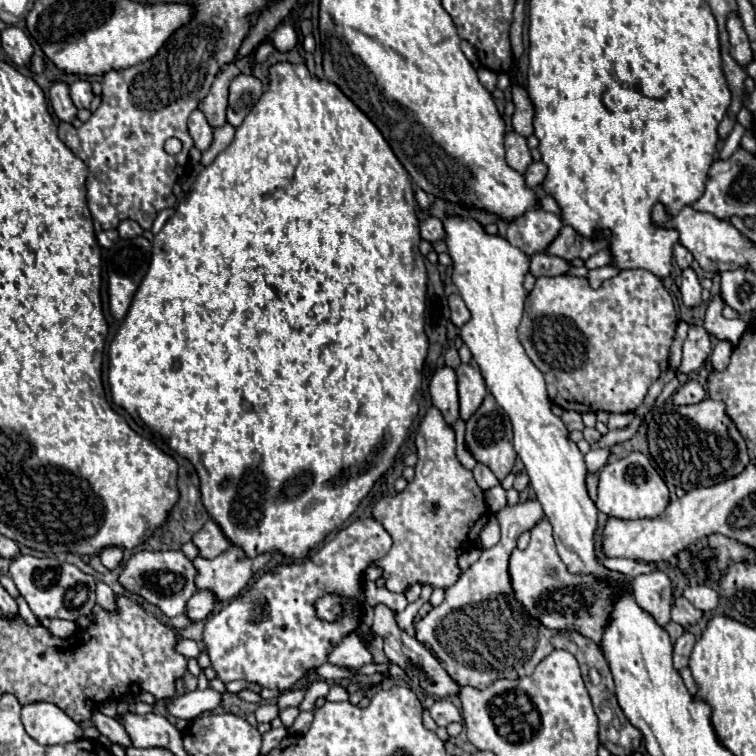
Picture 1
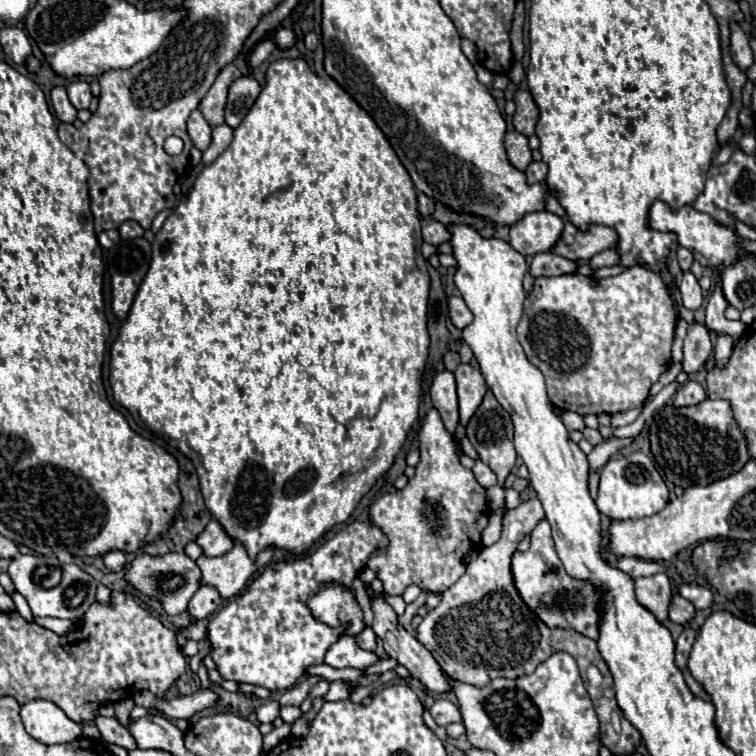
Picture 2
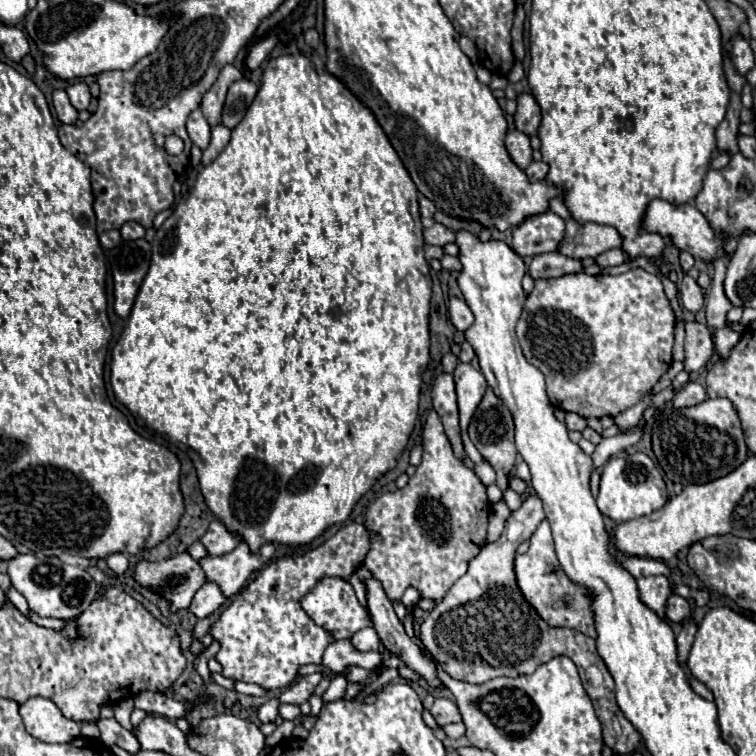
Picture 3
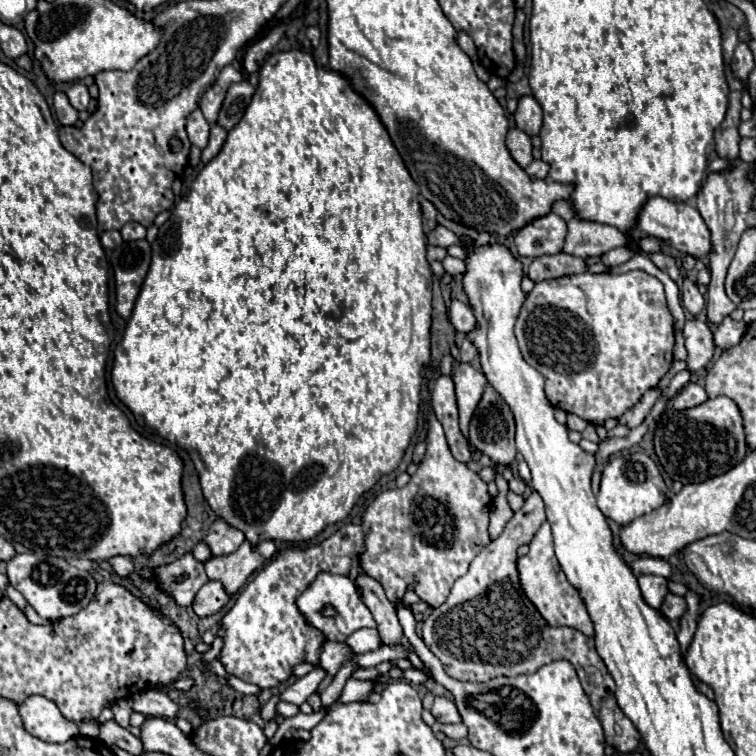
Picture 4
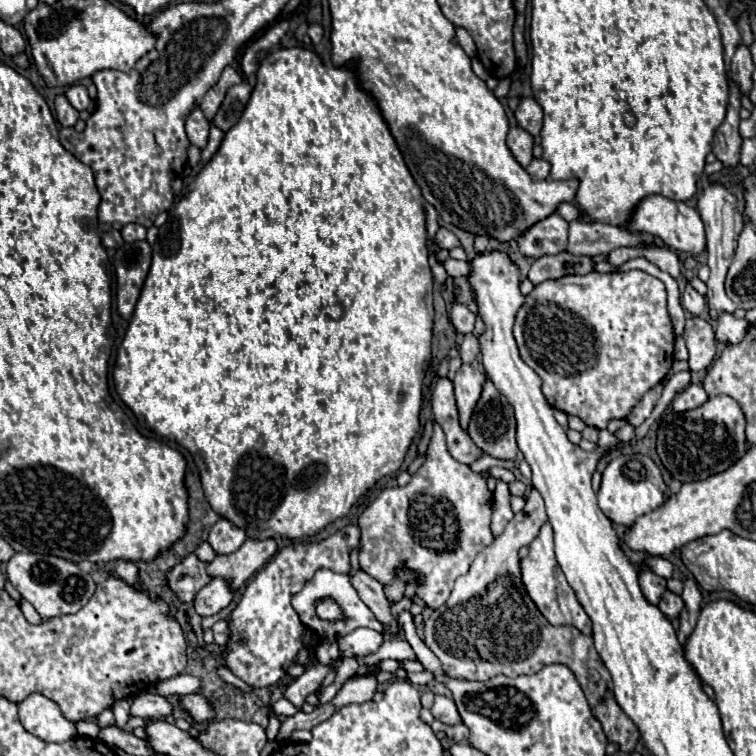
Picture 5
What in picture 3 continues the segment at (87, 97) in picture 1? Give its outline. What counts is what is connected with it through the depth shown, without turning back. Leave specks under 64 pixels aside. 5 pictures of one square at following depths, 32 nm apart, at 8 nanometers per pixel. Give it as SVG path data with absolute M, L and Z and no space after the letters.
M74 82L68 90L66 90L68 98L70 98L70 104L76 108L76 110L86 110L88 104L90 104L90 90L84 82Z

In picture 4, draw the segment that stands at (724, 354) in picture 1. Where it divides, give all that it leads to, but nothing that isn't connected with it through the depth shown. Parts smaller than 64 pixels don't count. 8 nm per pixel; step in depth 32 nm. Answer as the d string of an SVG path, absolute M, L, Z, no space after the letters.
M724 316L724 320L714 328L714 342L722 350L726 350L726 348L738 344L742 340L744 332L746 332L746 324L742 320L738 322L738 320L730 318L730 316Z

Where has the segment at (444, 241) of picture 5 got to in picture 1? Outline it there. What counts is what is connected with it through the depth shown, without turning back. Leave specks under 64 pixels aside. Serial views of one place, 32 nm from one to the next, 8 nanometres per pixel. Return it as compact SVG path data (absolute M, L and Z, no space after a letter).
M428 216L426 220L422 220L420 230L422 230L422 238L424 238L426 242L430 242L430 244L446 238L444 224L442 224L438 218L434 218L434 216Z

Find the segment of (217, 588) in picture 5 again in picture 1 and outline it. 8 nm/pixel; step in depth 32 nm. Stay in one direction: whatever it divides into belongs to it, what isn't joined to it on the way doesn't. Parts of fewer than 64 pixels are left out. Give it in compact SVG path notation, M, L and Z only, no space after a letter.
M198 590L198 592L188 600L186 614L188 614L190 620L198 622L198 620L204 620L206 616L210 616L216 604L218 604L218 600L216 600L216 594L214 594L212 590Z

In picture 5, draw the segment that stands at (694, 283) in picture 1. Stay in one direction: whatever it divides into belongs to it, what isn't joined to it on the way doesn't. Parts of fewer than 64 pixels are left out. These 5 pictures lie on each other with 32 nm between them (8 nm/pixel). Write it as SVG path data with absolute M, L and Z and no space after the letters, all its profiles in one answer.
M686 286L684 294L682 294L682 306L692 314L692 316L700 316L706 310L706 298L700 296L692 286Z

